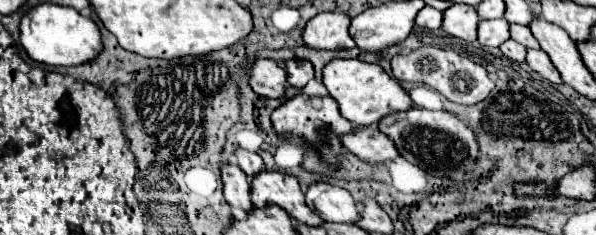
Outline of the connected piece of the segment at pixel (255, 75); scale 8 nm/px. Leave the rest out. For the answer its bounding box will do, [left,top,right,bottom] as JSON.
[248,60,286,98]

